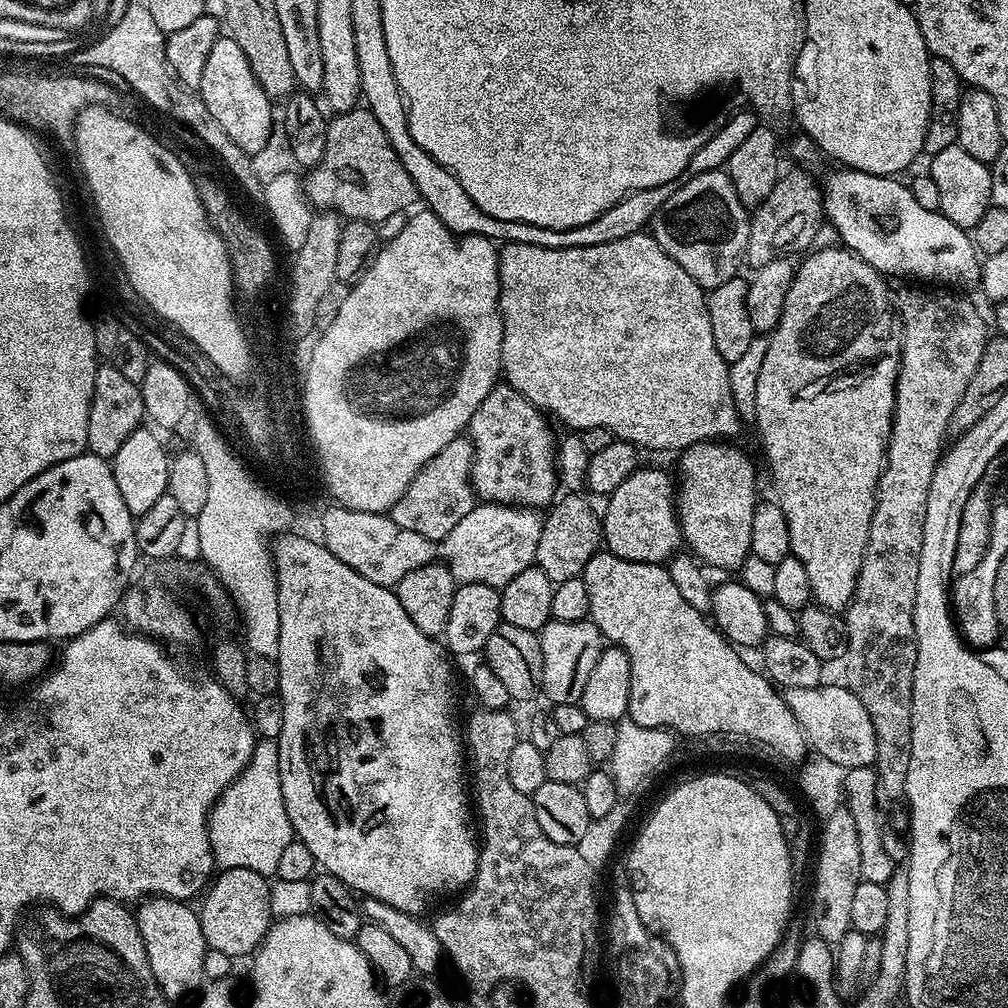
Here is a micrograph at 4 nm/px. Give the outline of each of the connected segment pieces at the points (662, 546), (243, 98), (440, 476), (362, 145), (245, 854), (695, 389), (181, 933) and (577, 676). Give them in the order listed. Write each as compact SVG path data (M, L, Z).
M637 468L618 490L607 497L608 504L602 508L602 544L607 551L613 552L618 558L630 562L646 562L647 564L664 564L669 558L677 555L682 548L682 529L678 519L678 488L674 476L663 472L660 468Z
M221 36L216 40L202 70L202 81L196 89L200 100L206 104L208 111L219 122L234 144L255 156L266 148L272 132L274 112L273 101L268 97L262 86L254 78L250 64L246 62L246 54L229 36Z
M461 434L454 438L454 442L442 446L422 470L406 486L406 494L394 502L390 509L390 515L402 530L414 530L414 534L422 534L422 538L430 538L434 541L442 541L466 514L474 506L474 493L472 491L472 459L474 458L474 446L467 435Z
M364 106L328 120L324 156L307 169L302 187L313 209L335 212L348 220L364 220L375 226L399 212L407 213L418 200L414 178L406 174L406 166L394 154L394 146L390 146L386 130L378 126L378 118Z
M257 739L252 761L210 809L208 837L217 869L245 868L269 878L275 877L280 855L294 839L286 802L282 798L280 745L277 741Z
M647 231L635 232L626 238L618 238L618 242L606 242L598 246L578 246L577 248L543 248L542 246L534 246L533 244L510 244L505 243L499 249L500 254L500 313L502 314L502 326L504 333L502 334L502 369L503 379L514 390L518 390L518 394L522 394L522 398L526 398L535 408L543 410L545 413L557 416L564 424L569 424L569 429L583 430L593 428L594 426L602 426L606 430L610 430L613 437L617 440L625 440L636 445L641 450L649 448L652 452L673 452L679 454L684 449L701 444L707 440L723 441L725 438L736 438L740 432L740 412L736 409L736 396L732 393L732 380L728 377L730 365L724 361L722 354L718 354L718 346L714 346L714 330L710 330L710 314L708 313L708 297L705 289L700 287L698 282L694 282L694 278L690 278L690 274L686 274L686 270L682 270L682 266L678 266L678 262L674 262L674 258L670 258L670 254L666 254L662 250L662 246L658 246L658 242Z
M149 896L135 905L134 915L138 934L142 934L142 946L146 946L150 970L166 999L179 1002L191 992L199 993L206 980L204 963L209 946L202 934L197 909L191 903L169 896Z
M551 619L543 628L540 629L539 633L540 645L542 646L542 692L546 697L549 696L549 701L552 704L575 704L580 699L582 689L586 687L586 682L590 679L590 673L594 670L594 665L598 663L598 658L604 653L606 647L606 641L604 636L598 630L598 626L592 623L591 619L579 620L578 622L558 622L557 620Z

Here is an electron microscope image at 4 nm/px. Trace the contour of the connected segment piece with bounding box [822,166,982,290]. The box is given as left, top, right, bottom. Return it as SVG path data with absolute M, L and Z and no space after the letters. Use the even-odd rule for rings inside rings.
M843 166L837 167L835 170L837 172L830 173L825 180L822 180L824 214L827 223L829 225L832 223L833 230L840 235L839 243L847 248L848 251L863 258L870 266L874 266L874 270L878 270L888 278L893 278L892 276L921 276L924 280L937 280L937 282L940 283L937 285L947 286L952 290L964 290L960 288L968 288L971 284L973 284L973 286L979 285L982 257L980 253L976 251L975 246L972 245L972 237L965 229L954 226L954 222L950 222L950 218L946 218L940 211L925 210L922 205L913 198L911 187L909 187L907 183L899 184L899 179L891 176L875 176L874 174L866 174L865 172L856 172L853 168Z

